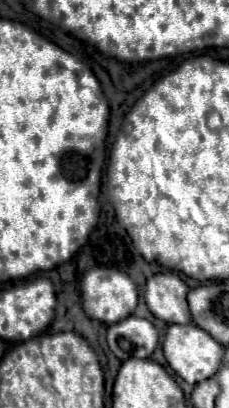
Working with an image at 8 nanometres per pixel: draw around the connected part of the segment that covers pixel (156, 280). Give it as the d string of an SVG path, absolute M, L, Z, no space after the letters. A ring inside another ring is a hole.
M175 272L153 274L145 282L145 302L155 318L167 324L187 324L191 322L187 296L189 288Z

